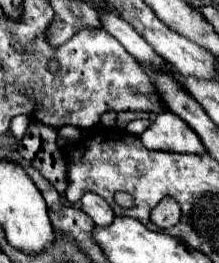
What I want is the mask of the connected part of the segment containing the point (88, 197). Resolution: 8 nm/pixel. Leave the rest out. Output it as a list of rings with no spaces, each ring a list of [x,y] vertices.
[[[93,192],[83,194],[83,198],[81,198],[81,210],[83,210],[87,216],[91,216],[97,226],[107,226],[107,224],[111,224],[113,218],[115,218],[111,206],[109,206],[101,196],[97,196],[97,194],[93,194]]]

